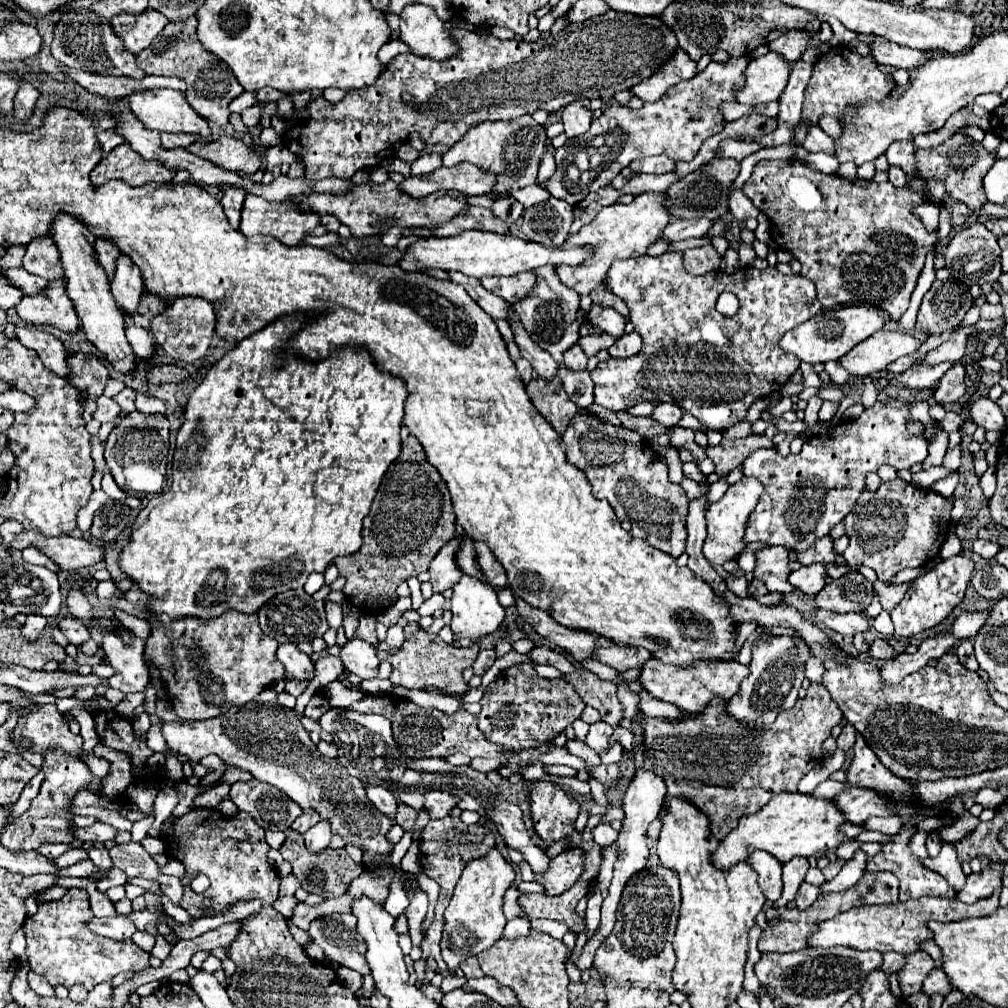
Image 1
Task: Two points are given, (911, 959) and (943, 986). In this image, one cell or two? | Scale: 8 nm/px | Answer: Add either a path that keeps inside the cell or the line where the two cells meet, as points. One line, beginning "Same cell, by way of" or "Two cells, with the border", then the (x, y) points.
Two cells, with the border (922, 991), (923, 983), (926, 981), (926, 978), (930, 975), (930, 972), (935, 967), (937, 967)

